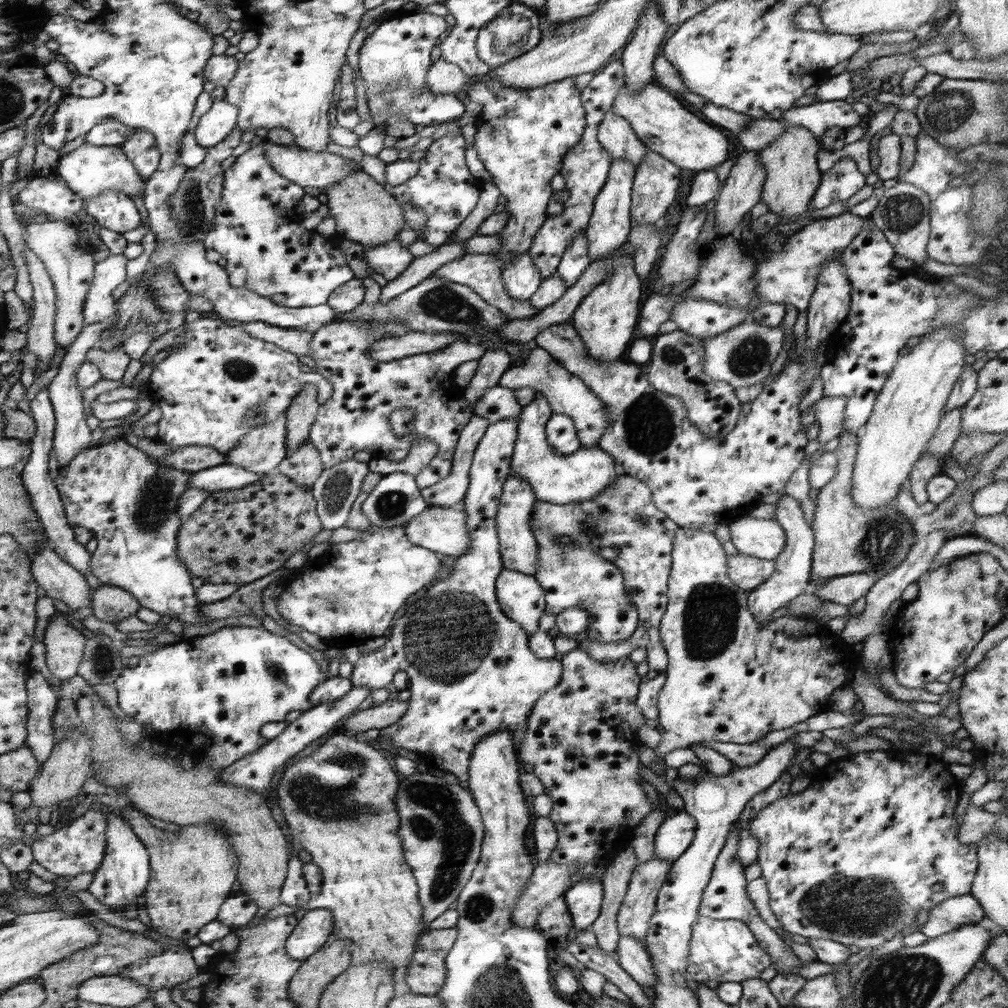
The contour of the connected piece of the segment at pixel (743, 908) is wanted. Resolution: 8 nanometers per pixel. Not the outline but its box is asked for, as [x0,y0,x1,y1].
[699,823,806,974]

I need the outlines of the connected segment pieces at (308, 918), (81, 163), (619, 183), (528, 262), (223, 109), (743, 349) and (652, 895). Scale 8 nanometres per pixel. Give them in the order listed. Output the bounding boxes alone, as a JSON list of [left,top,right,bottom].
[[288,909,333,961],[55,142,146,202],[586,159,636,262],[501,254,543,301],[194,98,240,149],[704,321,783,388],[617,856,673,948]]

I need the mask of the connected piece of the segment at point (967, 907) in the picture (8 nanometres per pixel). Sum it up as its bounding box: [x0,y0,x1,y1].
[920,894,984,939]

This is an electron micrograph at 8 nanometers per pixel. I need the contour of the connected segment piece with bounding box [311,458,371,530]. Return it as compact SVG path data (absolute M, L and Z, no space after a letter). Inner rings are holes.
M354 458L323 469L311 487L323 528L336 530L344 526L353 502L362 492L362 481L370 471L366 462Z

